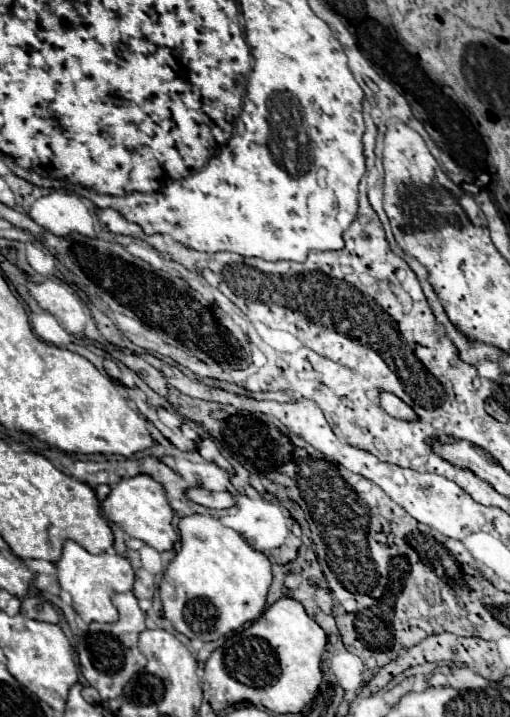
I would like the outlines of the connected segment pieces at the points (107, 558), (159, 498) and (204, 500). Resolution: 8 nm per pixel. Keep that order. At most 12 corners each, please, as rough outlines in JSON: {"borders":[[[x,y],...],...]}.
{"borders":[[[65,542],[55,564],[83,622],[117,622],[111,596],[133,588],[119,554]],[[145,474],[123,478],[103,514],[157,552],[179,534],[163,486]],[[187,488],[185,496],[205,508],[231,508],[229,492]]]}

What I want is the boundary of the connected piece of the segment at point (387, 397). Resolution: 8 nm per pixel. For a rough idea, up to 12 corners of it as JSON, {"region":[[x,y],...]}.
{"region":[[389,392],[381,394],[381,408],[393,418],[417,420],[405,402]]}

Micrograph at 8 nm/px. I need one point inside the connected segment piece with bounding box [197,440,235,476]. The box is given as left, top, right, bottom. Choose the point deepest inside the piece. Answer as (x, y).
(207, 449)

